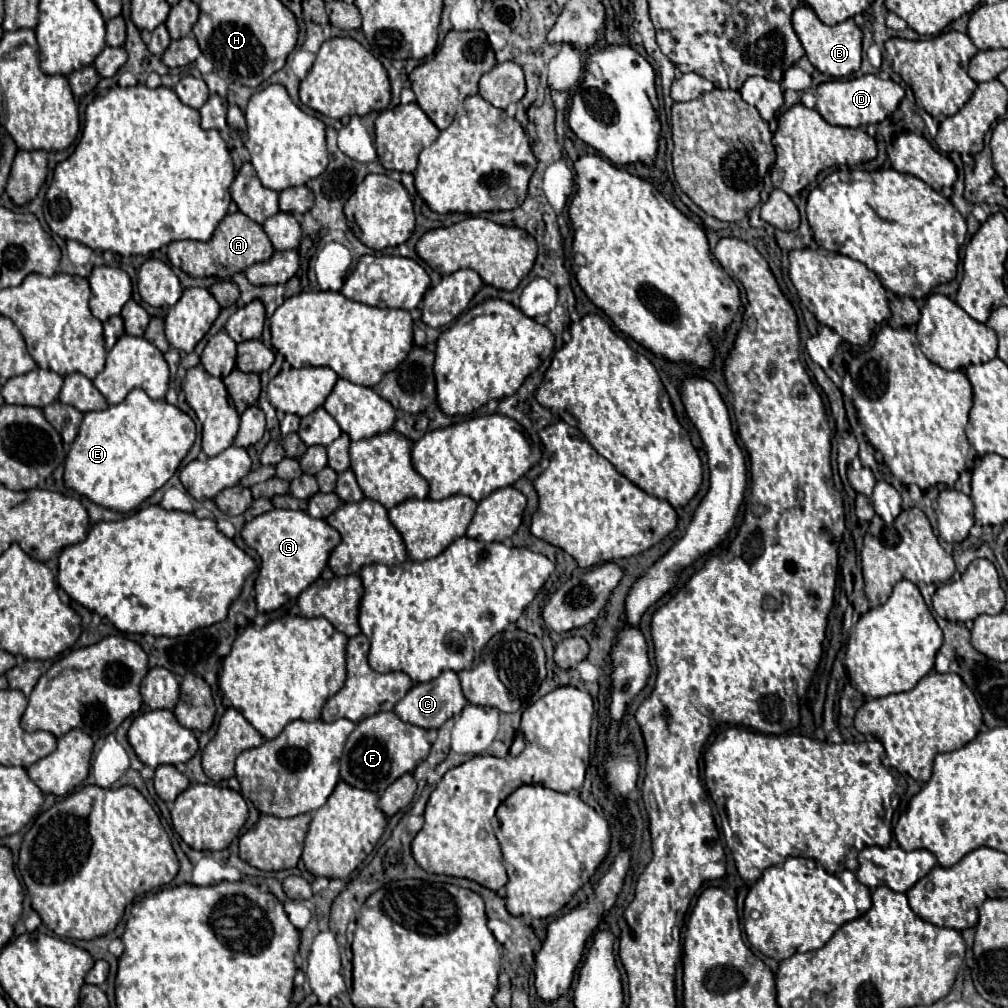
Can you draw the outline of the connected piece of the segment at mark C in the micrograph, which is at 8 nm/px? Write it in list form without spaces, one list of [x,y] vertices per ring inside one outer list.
[[[445,670],[441,676],[437,676],[435,680],[431,682],[425,682],[425,684],[415,684],[407,696],[403,700],[397,702],[395,706],[395,714],[403,720],[403,722],[409,722],[409,724],[415,724],[415,726],[421,726],[421,728],[441,728],[441,724],[445,720],[449,720],[451,716],[459,714],[463,710],[463,706],[467,704],[463,692],[461,692],[461,686],[459,686],[459,678],[453,670]]]

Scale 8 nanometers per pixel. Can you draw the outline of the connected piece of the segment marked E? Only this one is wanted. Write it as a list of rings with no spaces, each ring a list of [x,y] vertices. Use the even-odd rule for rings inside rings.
[[[133,388],[121,404],[109,406],[101,412],[85,414],[79,434],[65,458],[65,486],[85,494],[91,502],[103,508],[111,508],[115,512],[131,512],[175,474],[177,466],[191,450],[195,436],[195,422],[183,410],[165,400],[151,400],[145,390]]]

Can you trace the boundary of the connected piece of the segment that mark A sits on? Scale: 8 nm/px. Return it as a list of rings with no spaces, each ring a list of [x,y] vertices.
[[[241,212],[227,214],[221,224],[215,228],[211,240],[199,242],[199,240],[175,240],[169,244],[167,256],[173,266],[181,268],[189,276],[203,278],[203,276],[217,276],[217,278],[231,278],[237,272],[243,272],[247,266],[255,262],[269,260],[273,256],[273,244],[267,238],[261,224],[253,222]]]

